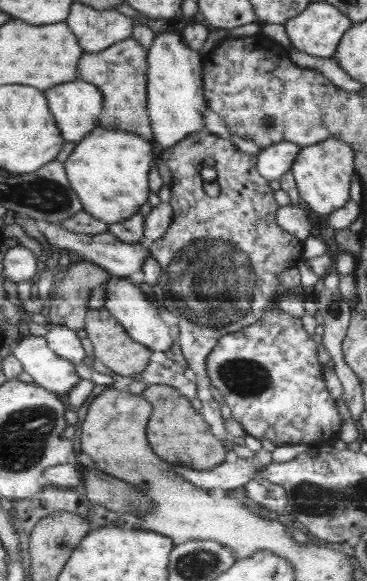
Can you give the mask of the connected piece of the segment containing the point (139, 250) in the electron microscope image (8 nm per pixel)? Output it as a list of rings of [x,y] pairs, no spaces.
[[[49,223],[46,231],[44,231],[44,235],[50,245],[60,249],[66,249],[68,252],[72,251],[72,253],[76,253],[80,259],[91,261],[99,265],[102,269],[105,269],[110,276],[116,275],[119,278],[140,277],[143,261],[150,255],[148,244],[145,242],[136,244],[123,243],[118,237],[115,237],[109,232],[95,235],[84,235],[81,234],[80,231],[74,233],[74,231],[68,231],[68,228],[64,227],[62,223]]]

